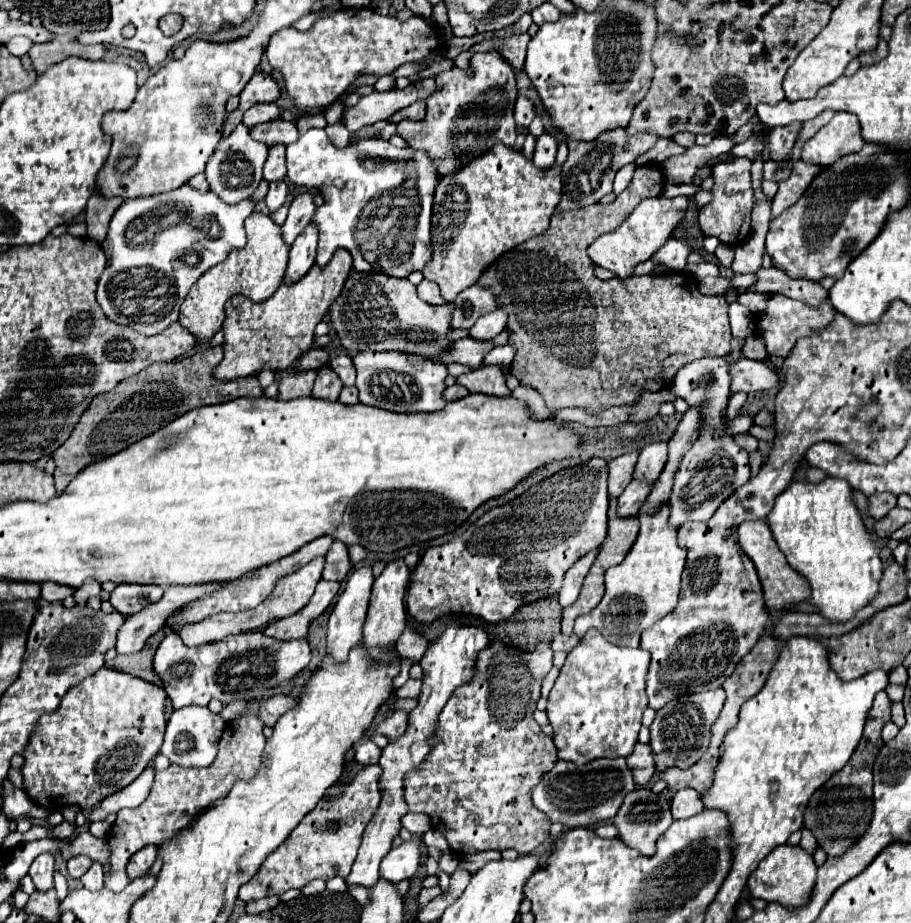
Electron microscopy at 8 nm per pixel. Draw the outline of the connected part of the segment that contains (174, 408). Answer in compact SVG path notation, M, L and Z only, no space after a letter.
M214 346L182 360L174 360L166 364L154 362L148 368L144 368L140 374L120 382L116 390L92 398L92 406L84 410L80 422L74 426L72 434L68 436L68 442L64 442L64 446L60 446L52 454L56 462L56 472L54 472L56 492L60 494L84 466L124 450L126 446L160 430L168 422L186 414L188 410L206 404L228 402L240 396L248 396L248 398L262 396L262 386L258 376L236 378L236 380L218 380L214 376L214 366L220 364L222 354L224 348Z

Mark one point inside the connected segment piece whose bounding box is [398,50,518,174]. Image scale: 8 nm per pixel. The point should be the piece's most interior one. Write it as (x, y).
(466, 115)

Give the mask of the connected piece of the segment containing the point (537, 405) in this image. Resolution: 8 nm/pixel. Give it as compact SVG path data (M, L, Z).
M518 386L516 390L510 392L512 398L516 400L522 400L526 404L526 408L530 410L530 414L536 418L536 420L546 420L550 418L550 412L548 412L548 406L544 404L542 396L534 390L534 388L526 388L526 386Z

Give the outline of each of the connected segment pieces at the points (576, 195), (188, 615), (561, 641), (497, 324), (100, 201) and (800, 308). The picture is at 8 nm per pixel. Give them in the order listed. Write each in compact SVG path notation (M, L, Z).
M626 128L608 130L592 142L568 140L568 158L562 164L564 190L562 190L562 200L558 204L558 210L576 210L576 208L600 202L604 194L612 192L614 174L622 166L636 162L636 158L648 152L658 140L660 138L656 138L656 134L628 134Z
M326 534L326 536L320 536L320 538L316 538L314 542L308 542L306 546L302 546L300 550L296 550L294 554L290 554L290 556L286 556L286 558L270 564L270 566L260 568L256 574L248 574L246 578L236 580L234 584L226 586L224 590L218 590L218 592L214 592L214 594L210 594L210 596L204 596L204 598L200 598L200 600L196 600L196 602L186 604L182 616L184 616L188 622L198 622L200 618L206 618L206 616L216 614L216 612L242 612L242 610L252 610L252 608L256 608L264 598L268 598L268 594L272 592L272 586L274 586L274 582L276 582L278 578L282 578L282 576L286 576L286 574L292 574L292 572L298 570L300 566L308 564L314 556L324 556L324 554L330 550L332 542L334 542L332 536L328 536L328 534Z
M558 634L558 636L552 640L552 650L564 650L564 652L570 652L576 644L578 644L578 636L576 636L576 634L570 634L570 636Z
M494 310L494 312L484 314L480 320L476 320L476 324L470 328L470 338L492 340L504 328L506 328L506 314L504 314L504 310Z
M96 190L86 206L86 224L88 224L88 238L94 242L104 242L108 222L112 214L118 210L118 206L124 202L124 198L104 198L100 190Z
M770 294L766 300L766 310L758 316L756 322L756 334L764 338L766 350L770 356L788 356L788 352L794 348L796 340L802 336L820 334L832 320L834 320L834 308L826 300L822 306L808 306L806 302L792 300L784 294Z

